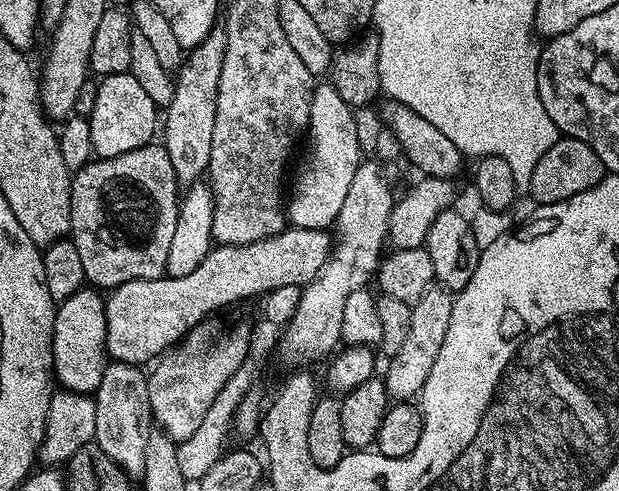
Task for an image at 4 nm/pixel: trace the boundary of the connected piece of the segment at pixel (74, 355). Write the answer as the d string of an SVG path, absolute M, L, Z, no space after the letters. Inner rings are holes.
M82 288L75 296L67 296L56 307L53 325L53 372L64 389L76 394L92 395L103 380L107 365L107 316L105 298L96 289Z

